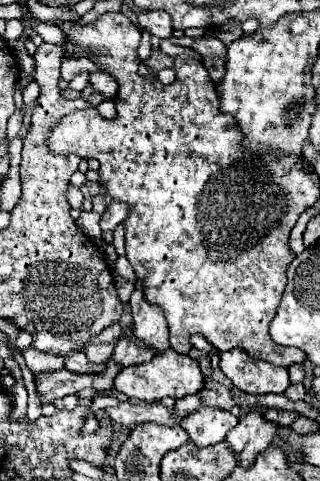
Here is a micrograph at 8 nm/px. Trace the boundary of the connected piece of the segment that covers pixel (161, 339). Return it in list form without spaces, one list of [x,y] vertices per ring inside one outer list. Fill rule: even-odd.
[[[136,279],[134,293],[130,297],[132,317],[134,317],[134,335],[142,339],[146,345],[154,347],[156,351],[168,349],[168,325],[160,305],[148,303],[144,297],[144,283]]]

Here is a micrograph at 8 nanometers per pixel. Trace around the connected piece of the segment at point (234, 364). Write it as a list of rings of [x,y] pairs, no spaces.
[[[244,349],[220,353],[220,369],[234,387],[252,395],[284,393],[290,385],[286,367],[270,365],[264,359],[252,359]]]

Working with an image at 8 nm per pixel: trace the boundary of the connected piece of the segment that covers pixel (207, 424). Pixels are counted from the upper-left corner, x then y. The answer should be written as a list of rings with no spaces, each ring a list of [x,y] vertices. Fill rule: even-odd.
[[[202,405],[200,409],[196,409],[184,419],[182,427],[188,431],[190,439],[198,447],[206,447],[206,445],[224,441],[228,431],[236,427],[236,423],[238,423],[238,417],[234,417],[230,411]]]

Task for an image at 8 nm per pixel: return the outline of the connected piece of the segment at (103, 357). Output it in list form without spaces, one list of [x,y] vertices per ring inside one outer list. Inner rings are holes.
[[[90,343],[86,347],[86,357],[94,363],[106,363],[112,357],[114,343]]]

